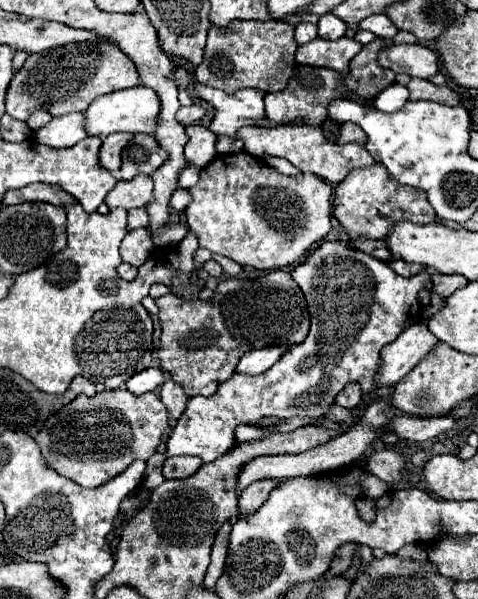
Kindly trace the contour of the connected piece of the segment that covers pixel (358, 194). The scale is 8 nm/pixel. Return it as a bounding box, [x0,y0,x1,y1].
[333,163,437,245]

